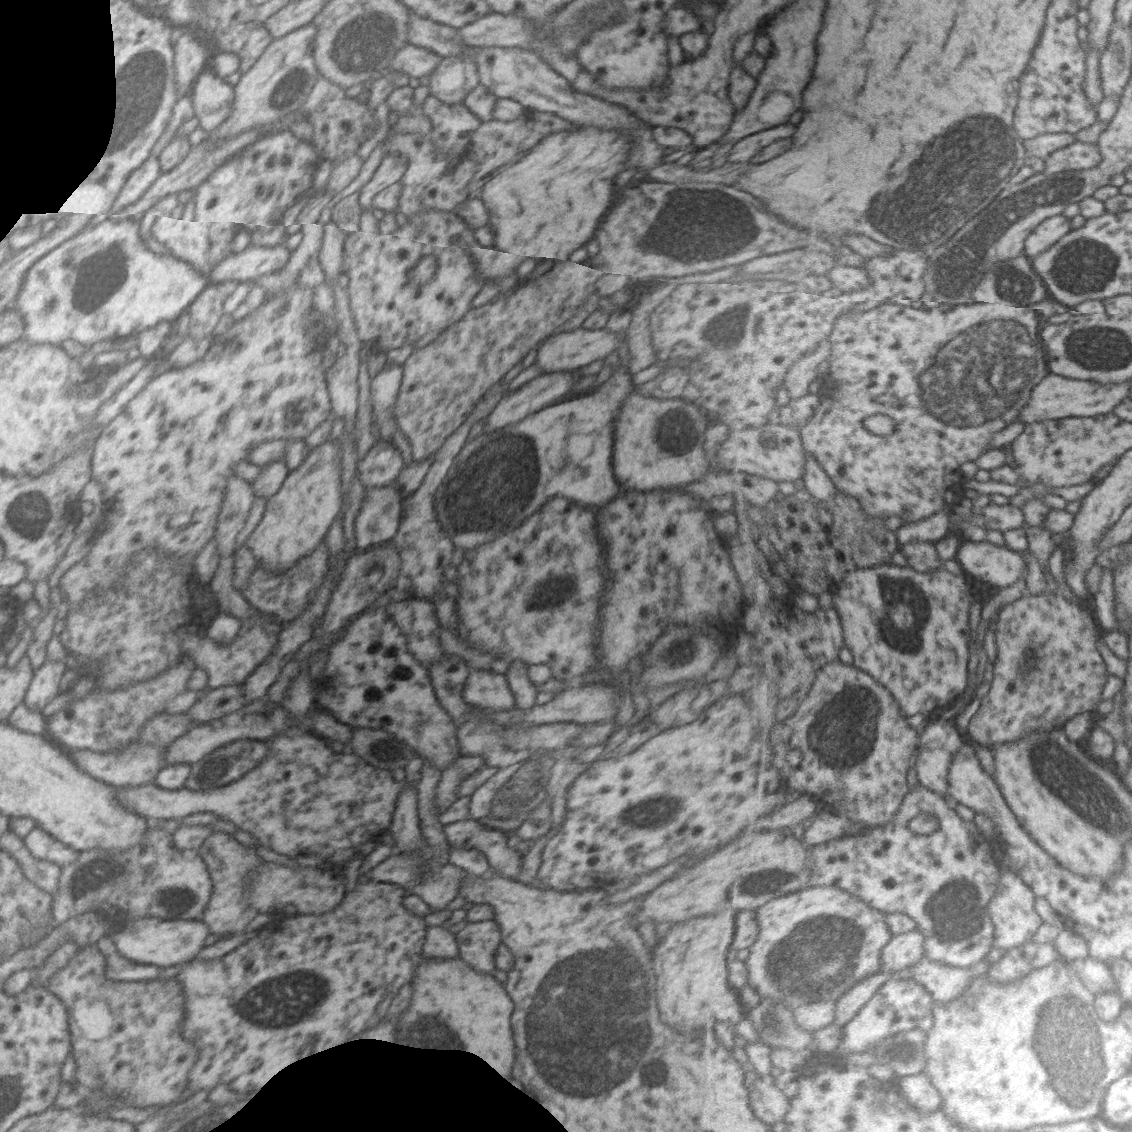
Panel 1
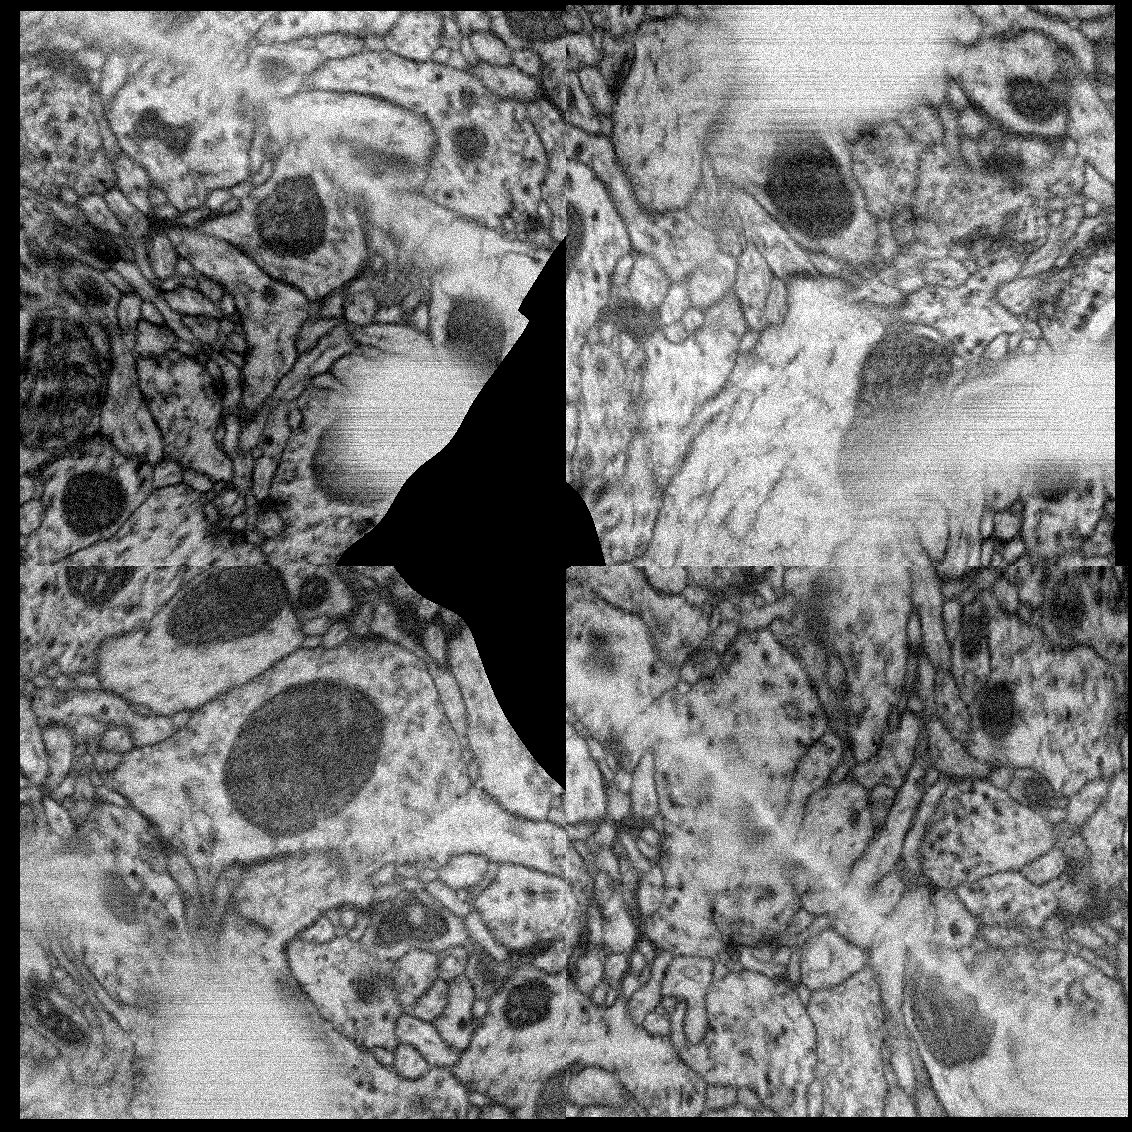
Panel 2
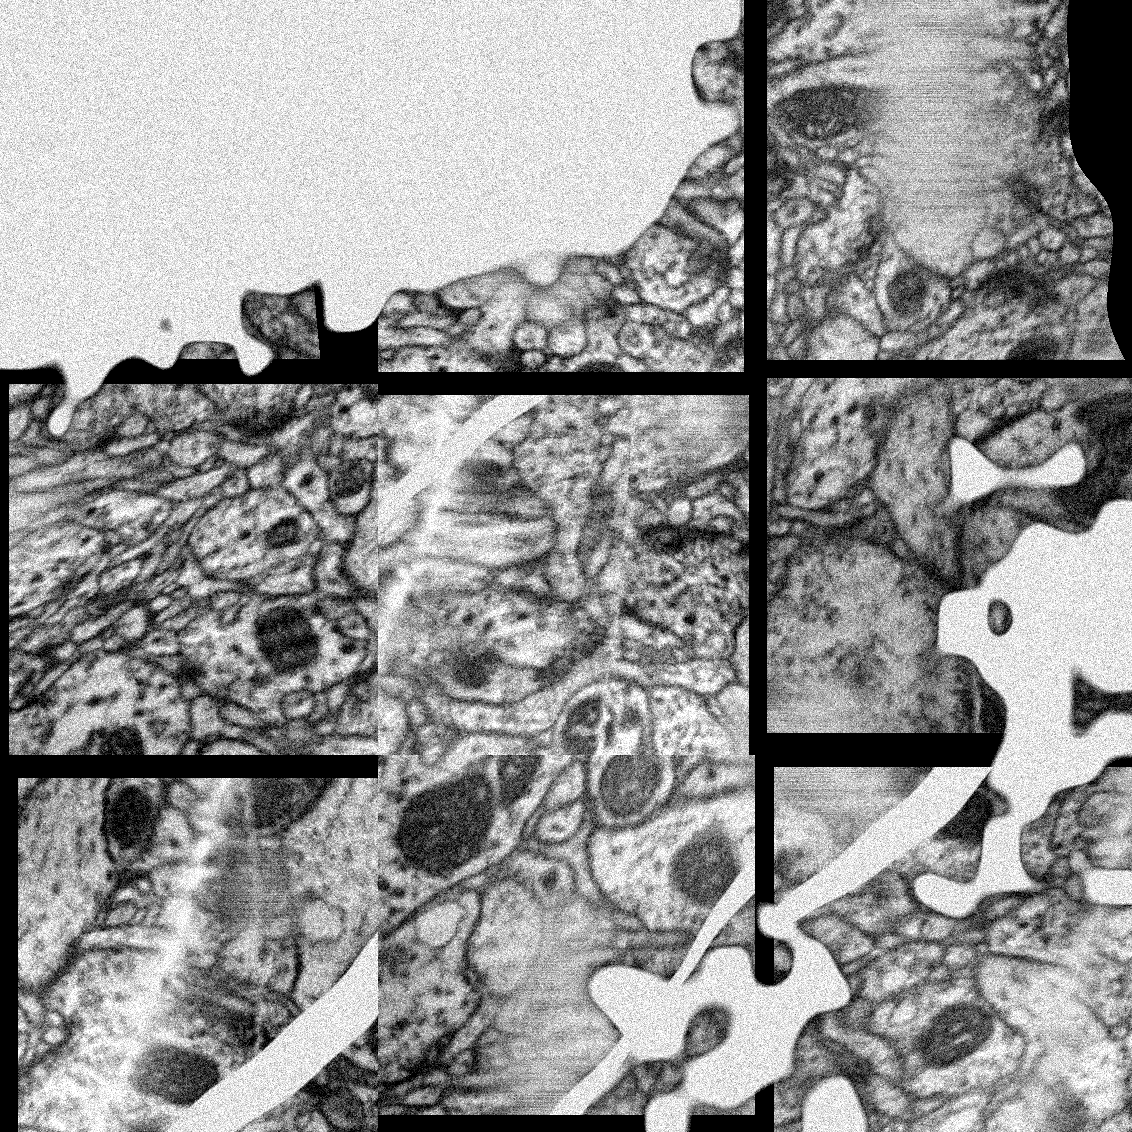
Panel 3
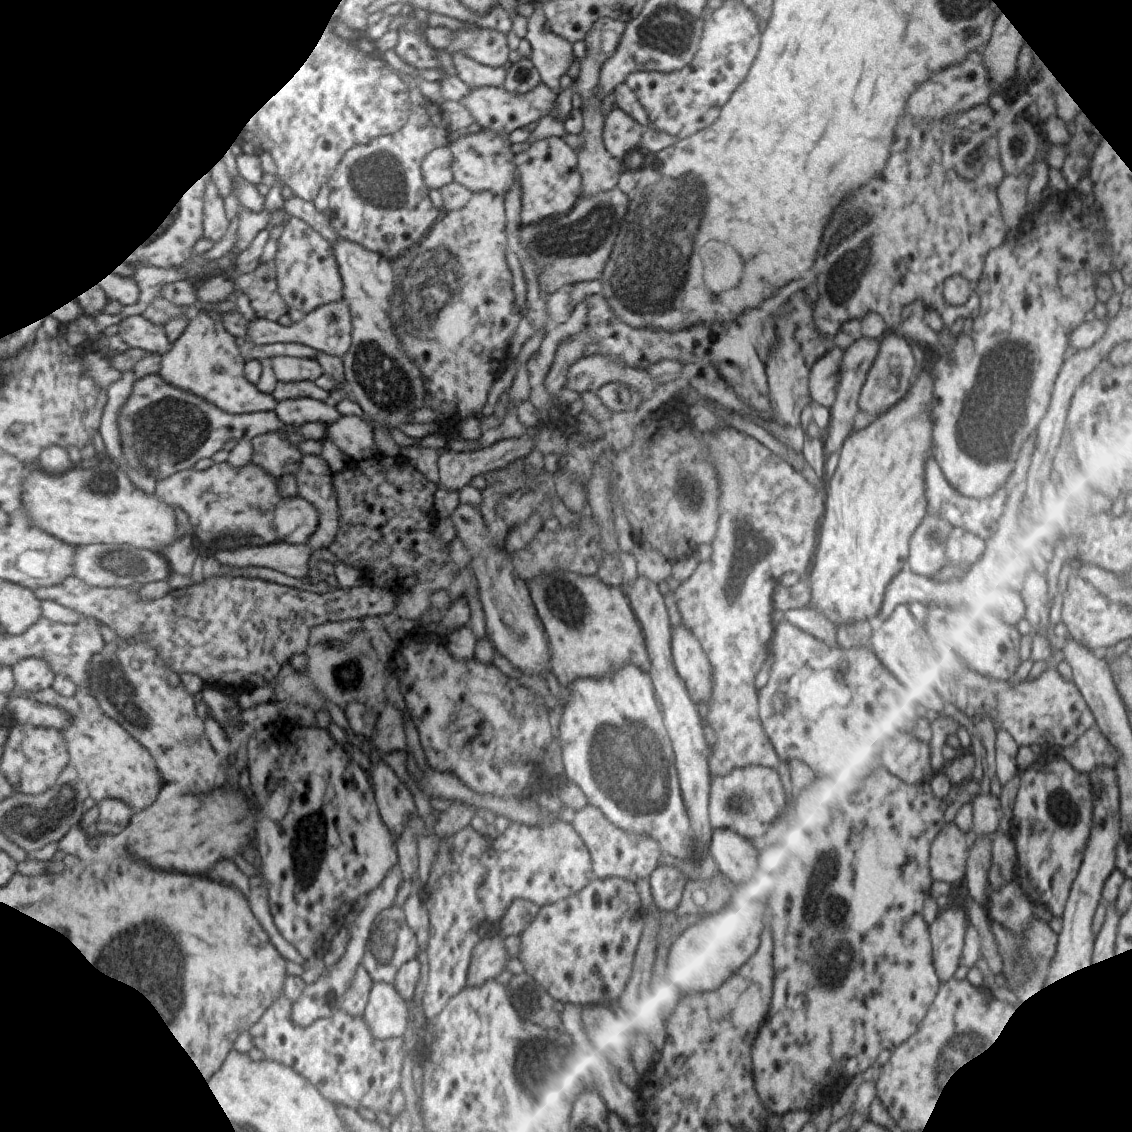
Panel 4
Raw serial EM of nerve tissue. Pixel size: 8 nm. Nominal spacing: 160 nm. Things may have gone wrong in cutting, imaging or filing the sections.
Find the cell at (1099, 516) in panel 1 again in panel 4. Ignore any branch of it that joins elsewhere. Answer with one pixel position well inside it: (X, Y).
(204, 359)

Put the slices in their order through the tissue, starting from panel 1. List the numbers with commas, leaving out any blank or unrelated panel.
1, 2, 4, 3

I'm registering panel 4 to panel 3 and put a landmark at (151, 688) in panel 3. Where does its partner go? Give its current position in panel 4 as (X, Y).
(866, 793)

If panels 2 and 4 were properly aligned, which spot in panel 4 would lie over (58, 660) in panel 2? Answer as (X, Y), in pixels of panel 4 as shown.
(357, 1121)

